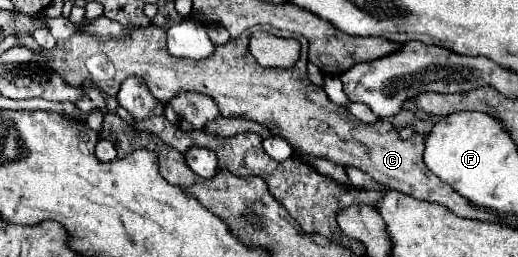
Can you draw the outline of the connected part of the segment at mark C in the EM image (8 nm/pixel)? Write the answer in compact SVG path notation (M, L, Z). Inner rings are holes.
M151 26L145 30L137 28L129 38L119 40L101 40L87 34L75 34L67 42L59 42L49 52L41 50L29 34L19 36L23 38L23 46L49 54L51 60L43 62L41 68L57 70L65 82L73 86L81 86L85 80L91 80L105 94L115 96L125 78L141 76L145 84L153 88L153 96L161 102L169 102L181 90L203 92L217 102L219 112L225 118L245 118L265 124L281 138L285 138L295 150L303 150L319 158L329 158L343 168L359 168L379 184L409 194L417 200L441 204L461 218L501 224L501 220L497 220L489 210L477 208L427 170L423 164L425 134L413 134L409 140L401 140L389 120L379 118L375 124L363 124L343 106L331 102L325 90L315 86L305 72L305 48L309 48L305 38L299 40L301 56L295 66L265 68L249 52L249 34L251 32L247 30L239 38L229 40L223 46L215 46L215 52L209 58L197 62L169 56L165 46L165 30L161 30L161 26Z

